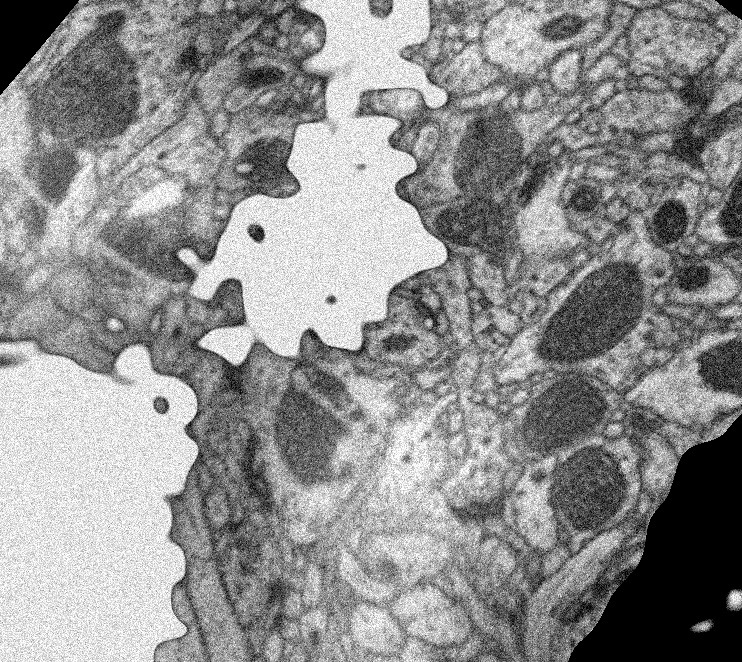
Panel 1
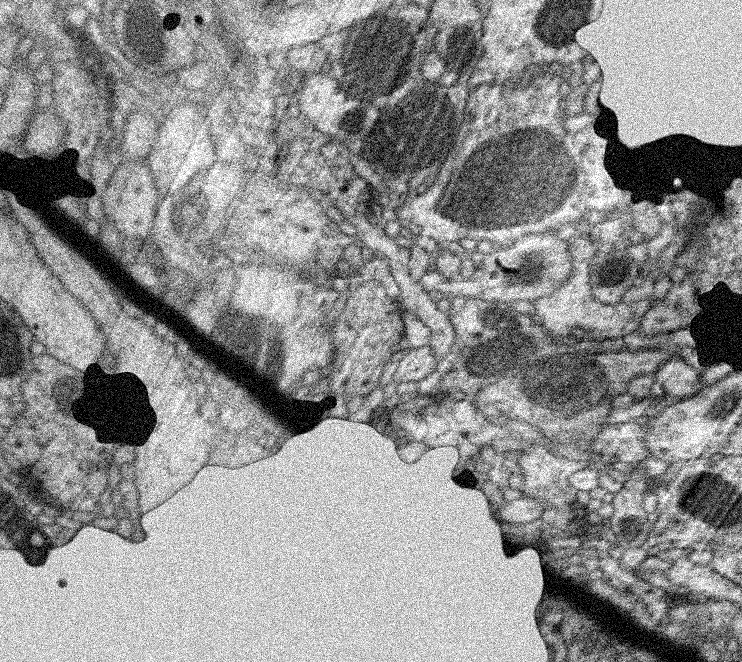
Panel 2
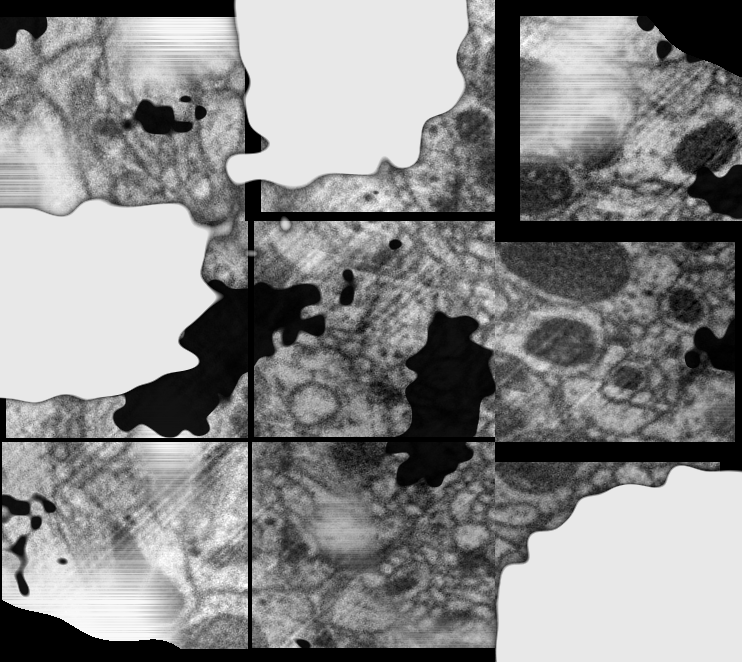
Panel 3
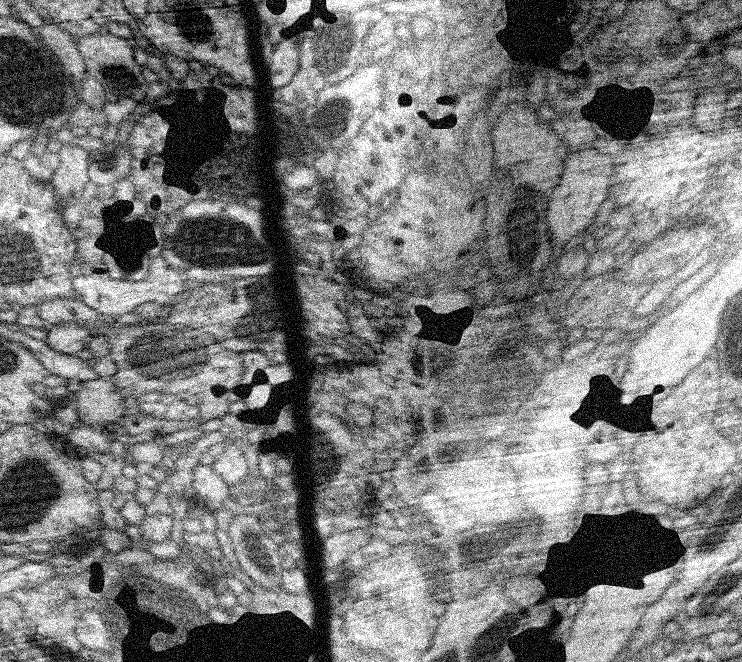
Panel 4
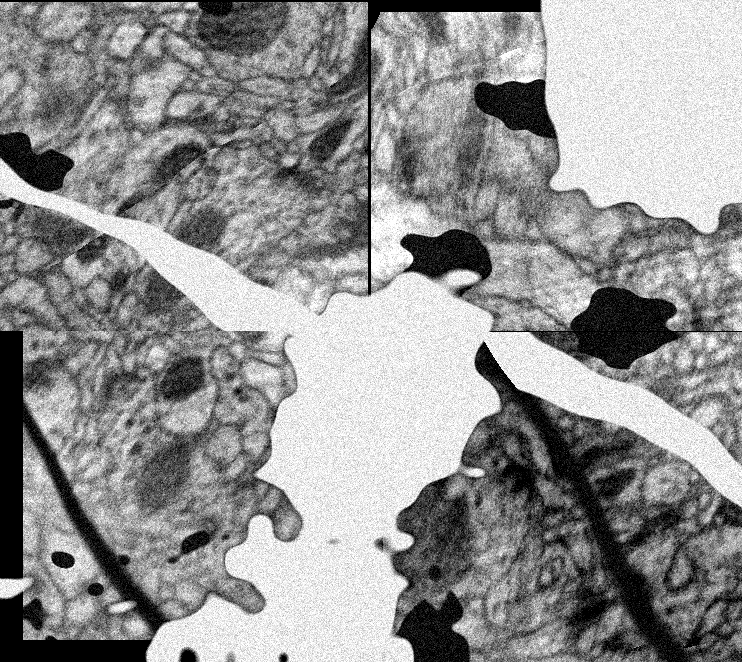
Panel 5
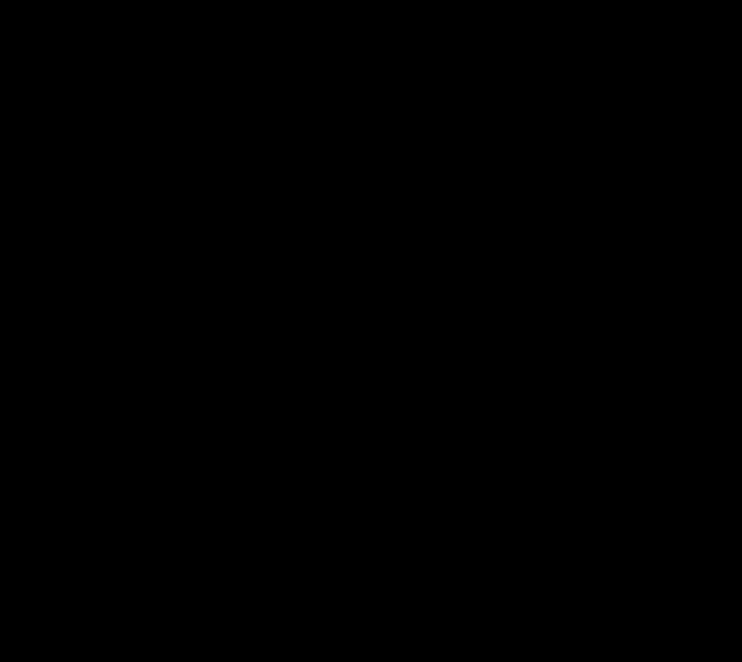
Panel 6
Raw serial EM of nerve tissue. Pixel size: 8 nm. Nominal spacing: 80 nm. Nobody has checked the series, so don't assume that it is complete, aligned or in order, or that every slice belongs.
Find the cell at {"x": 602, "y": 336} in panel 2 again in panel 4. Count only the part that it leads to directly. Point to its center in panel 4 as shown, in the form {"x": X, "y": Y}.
{"x": 111, "y": 299}

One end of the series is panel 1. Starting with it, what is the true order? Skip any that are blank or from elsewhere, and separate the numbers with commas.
1, 2, 3, 4, 5

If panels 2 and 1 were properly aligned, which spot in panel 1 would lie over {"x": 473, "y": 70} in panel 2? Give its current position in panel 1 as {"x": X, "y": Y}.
{"x": 634, "y": 403}

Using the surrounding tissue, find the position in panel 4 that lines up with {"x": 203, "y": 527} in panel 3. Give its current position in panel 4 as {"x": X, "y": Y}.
{"x": 430, "y": 593}

